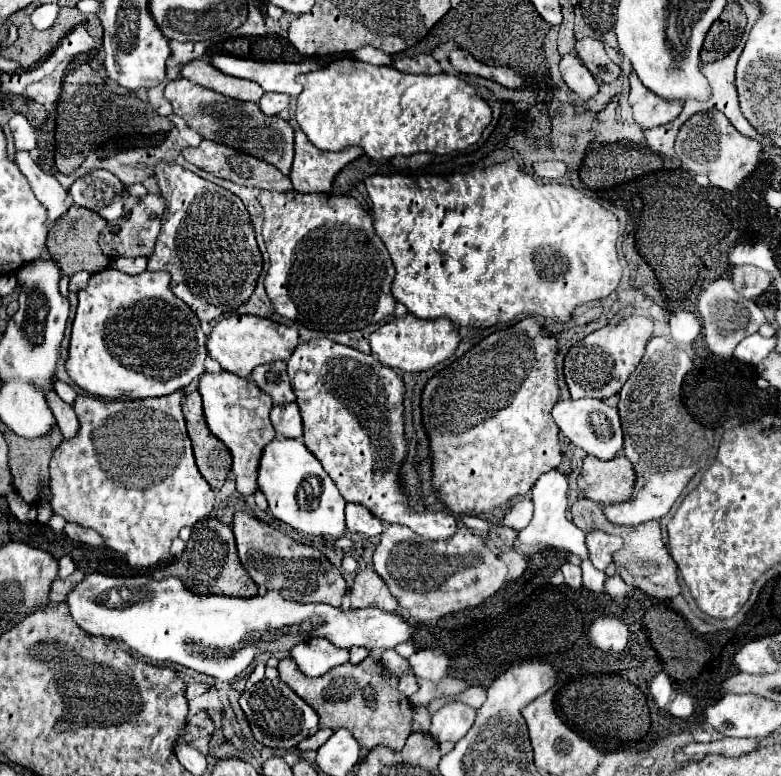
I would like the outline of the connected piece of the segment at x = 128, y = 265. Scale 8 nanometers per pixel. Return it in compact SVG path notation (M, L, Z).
M146 256L118 258L118 260L112 260L112 266L118 268L118 270L122 270L122 272L128 272L128 274L140 274L142 270L146 270L146 262L148 262Z

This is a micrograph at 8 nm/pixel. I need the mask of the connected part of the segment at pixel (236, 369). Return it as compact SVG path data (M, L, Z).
M230 316L230 318L222 318L210 332L206 348L208 354L218 360L222 364L224 370L236 374L236 376L250 376L252 370L260 364L268 364L268 362L288 362L288 358L292 356L294 348L298 346L298 330L290 328L290 326L282 326L276 324L268 318L260 318L260 316Z

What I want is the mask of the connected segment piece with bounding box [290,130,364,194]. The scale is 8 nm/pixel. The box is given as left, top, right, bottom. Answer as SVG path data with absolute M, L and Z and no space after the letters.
M302 130L296 132L296 156L290 172L290 180L296 192L312 194L312 192L330 192L334 176L354 158L362 156L362 148L346 146L338 152L322 152Z

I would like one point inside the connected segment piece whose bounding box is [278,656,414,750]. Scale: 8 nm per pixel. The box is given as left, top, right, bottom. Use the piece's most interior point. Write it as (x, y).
(363, 698)

